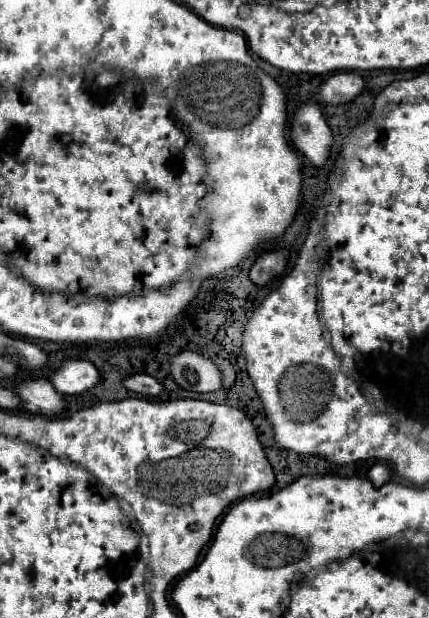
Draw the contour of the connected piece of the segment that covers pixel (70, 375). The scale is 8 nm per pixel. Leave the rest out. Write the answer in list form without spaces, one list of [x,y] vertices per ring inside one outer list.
[[[65,360],[51,376],[53,386],[61,394],[83,394],[101,382],[97,368],[87,360]]]

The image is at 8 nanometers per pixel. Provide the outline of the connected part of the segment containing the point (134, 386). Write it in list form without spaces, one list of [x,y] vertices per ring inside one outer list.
[[[135,374],[135,376],[127,378],[123,384],[127,390],[137,392],[141,396],[149,396],[149,398],[155,398],[163,392],[163,384],[149,374]]]

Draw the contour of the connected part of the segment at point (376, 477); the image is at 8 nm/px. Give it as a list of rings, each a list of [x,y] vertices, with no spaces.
[[[375,464],[375,466],[369,470],[367,476],[369,476],[369,480],[371,480],[375,486],[383,486],[383,484],[389,480],[391,470],[389,470],[387,464]]]

